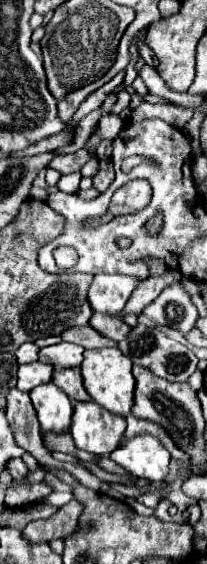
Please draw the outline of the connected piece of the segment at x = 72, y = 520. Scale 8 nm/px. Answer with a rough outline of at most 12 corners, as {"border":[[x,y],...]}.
{"border":[[76,500],[46,520],[28,522],[30,542],[50,542],[74,530],[82,504]]}

